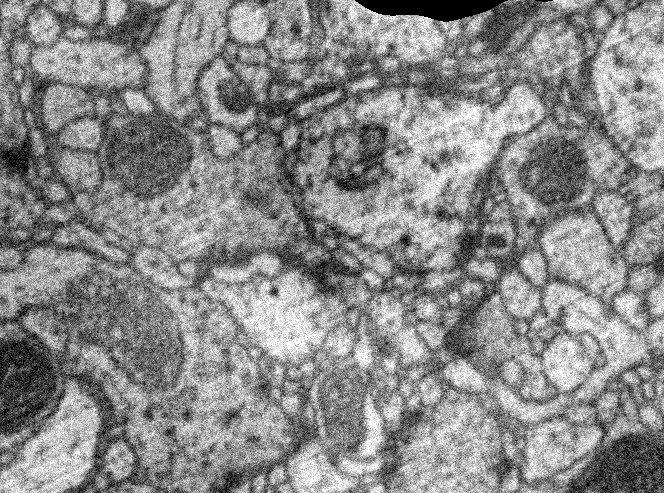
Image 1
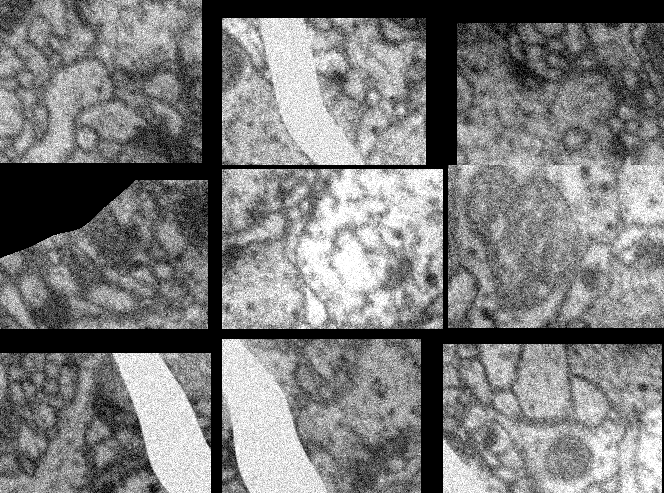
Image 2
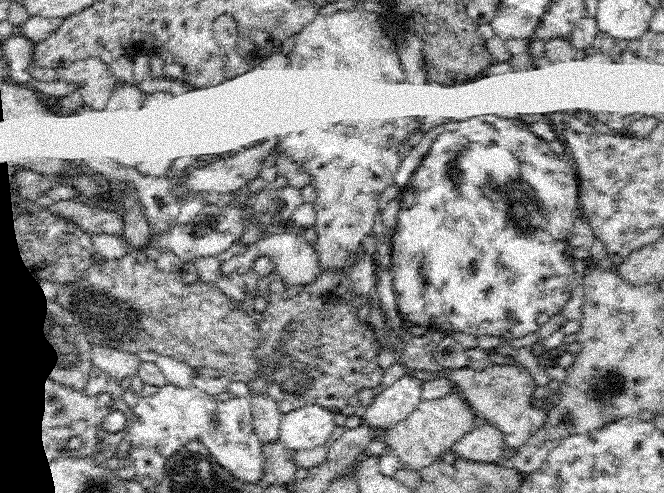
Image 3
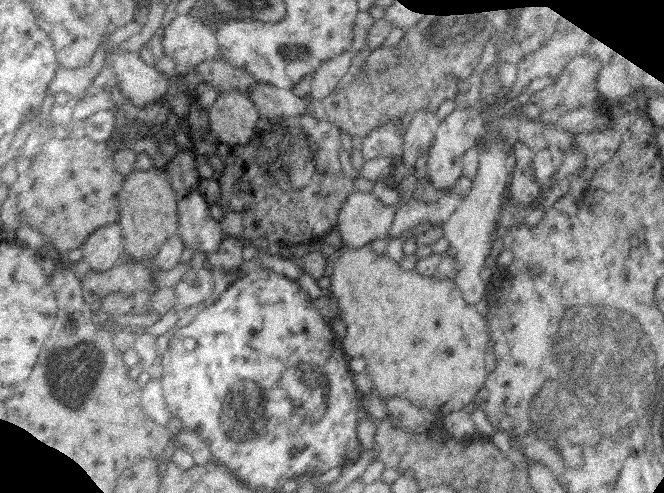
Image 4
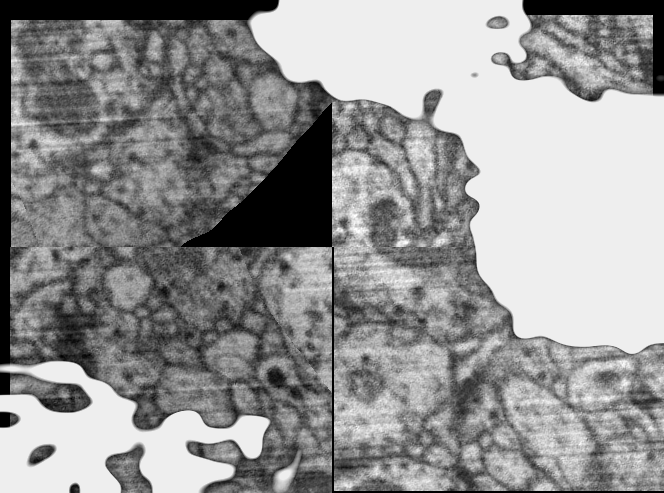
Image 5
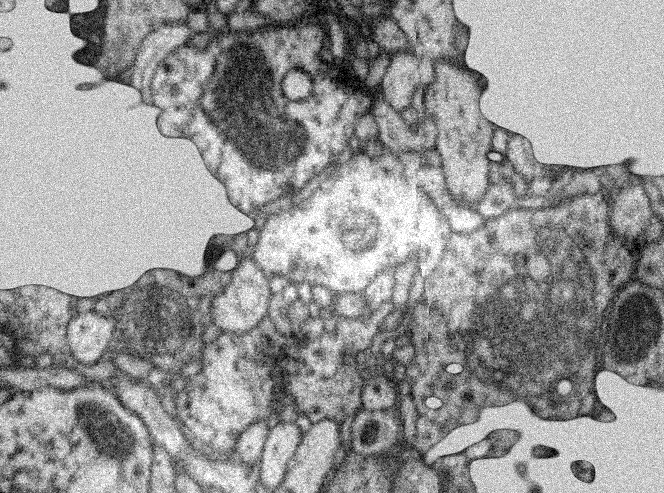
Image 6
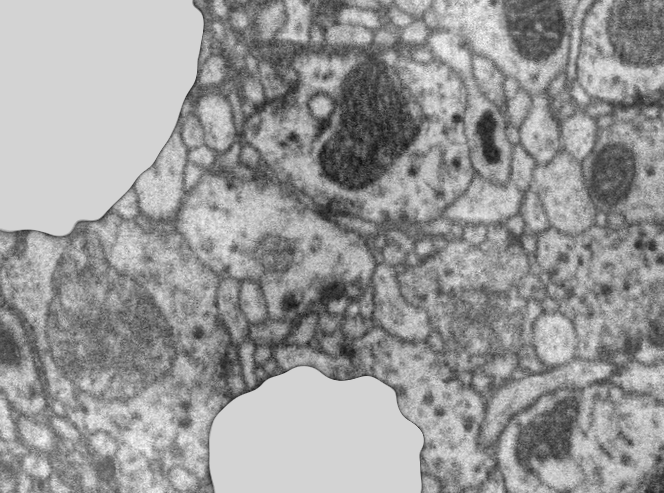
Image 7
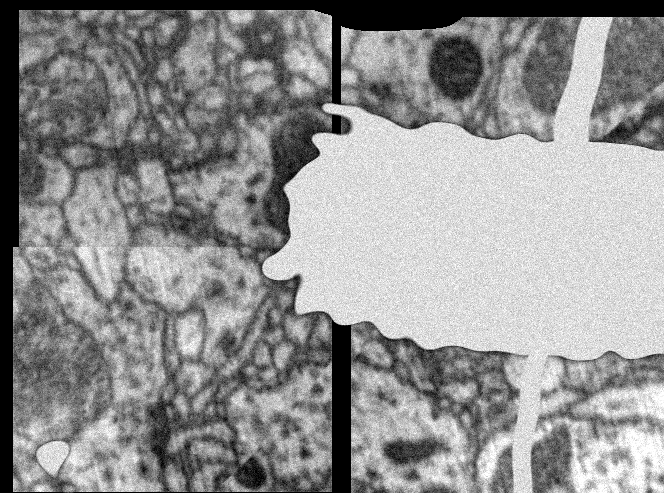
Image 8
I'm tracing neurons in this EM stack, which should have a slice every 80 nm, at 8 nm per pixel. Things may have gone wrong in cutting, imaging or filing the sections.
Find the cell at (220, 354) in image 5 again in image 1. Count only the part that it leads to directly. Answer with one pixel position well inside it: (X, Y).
(626, 349)

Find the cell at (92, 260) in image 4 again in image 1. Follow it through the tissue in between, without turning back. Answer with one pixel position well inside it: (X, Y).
(616, 217)

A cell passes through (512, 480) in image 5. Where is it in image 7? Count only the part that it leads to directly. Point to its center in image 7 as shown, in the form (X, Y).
(214, 111)

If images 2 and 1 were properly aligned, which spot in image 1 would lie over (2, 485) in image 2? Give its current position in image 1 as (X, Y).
(319, 333)

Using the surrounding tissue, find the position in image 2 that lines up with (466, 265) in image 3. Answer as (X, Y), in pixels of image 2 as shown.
(406, 188)

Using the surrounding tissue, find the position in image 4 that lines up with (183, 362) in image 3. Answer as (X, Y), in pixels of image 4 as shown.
(360, 67)

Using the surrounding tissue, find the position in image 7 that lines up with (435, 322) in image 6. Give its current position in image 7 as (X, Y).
(204, 319)

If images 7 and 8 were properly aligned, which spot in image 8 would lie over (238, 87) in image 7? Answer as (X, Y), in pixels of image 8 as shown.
(169, 139)

